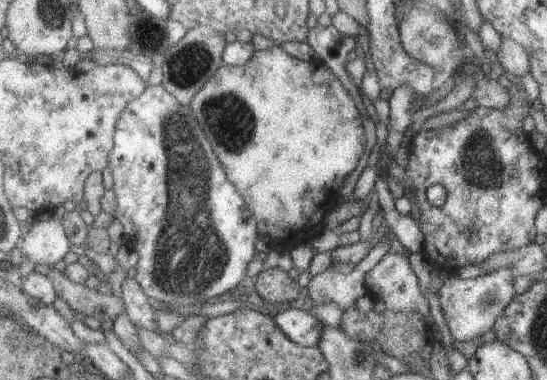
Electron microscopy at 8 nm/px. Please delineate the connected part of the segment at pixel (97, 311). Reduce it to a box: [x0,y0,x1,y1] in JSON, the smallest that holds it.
[48,267,125,321]

